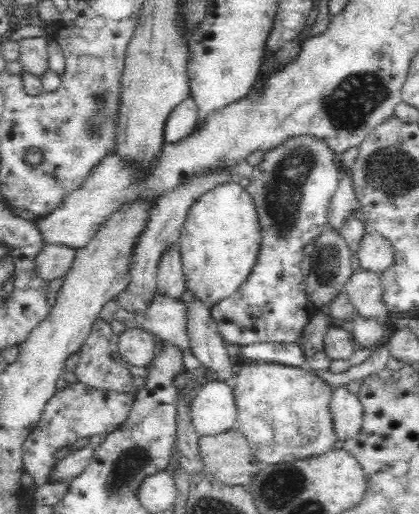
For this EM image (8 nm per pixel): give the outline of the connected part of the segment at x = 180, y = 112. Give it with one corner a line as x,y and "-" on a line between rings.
192,96
178,104
168,116
165,124
164,138
166,143
177,143
188,135
192,135
197,120
197,105

